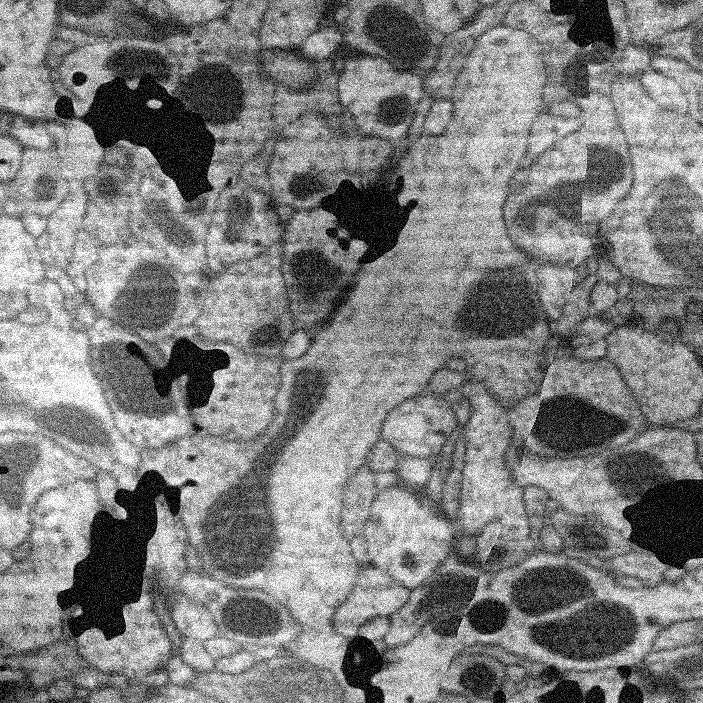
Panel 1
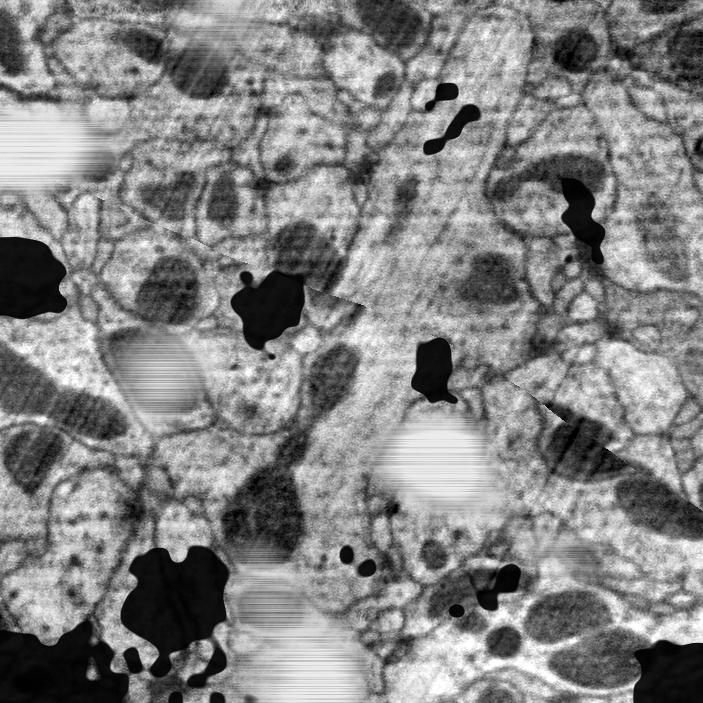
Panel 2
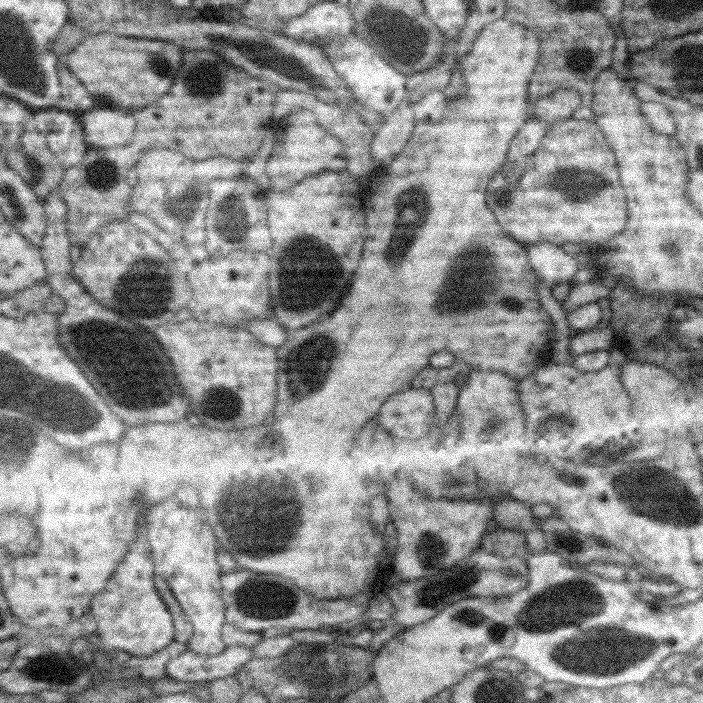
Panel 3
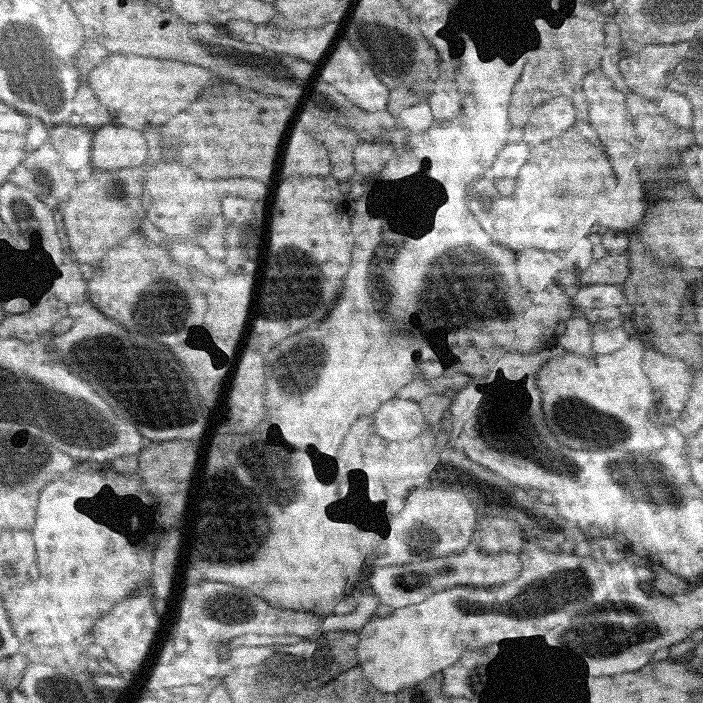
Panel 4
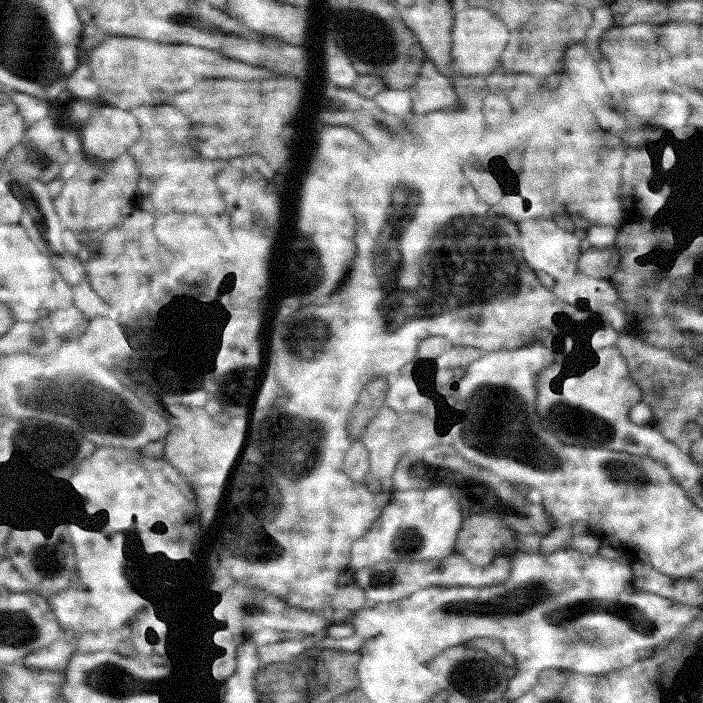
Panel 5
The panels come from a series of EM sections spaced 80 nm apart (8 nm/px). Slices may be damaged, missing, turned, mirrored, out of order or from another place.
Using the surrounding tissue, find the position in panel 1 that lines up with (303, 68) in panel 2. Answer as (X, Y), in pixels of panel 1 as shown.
(315, 94)

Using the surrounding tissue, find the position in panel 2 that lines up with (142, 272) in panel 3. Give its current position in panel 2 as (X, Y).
(169, 280)

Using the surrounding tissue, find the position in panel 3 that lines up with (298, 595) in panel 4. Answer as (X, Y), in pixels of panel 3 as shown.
(332, 586)

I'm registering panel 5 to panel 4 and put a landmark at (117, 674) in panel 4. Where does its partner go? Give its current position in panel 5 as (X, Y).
(158, 665)

